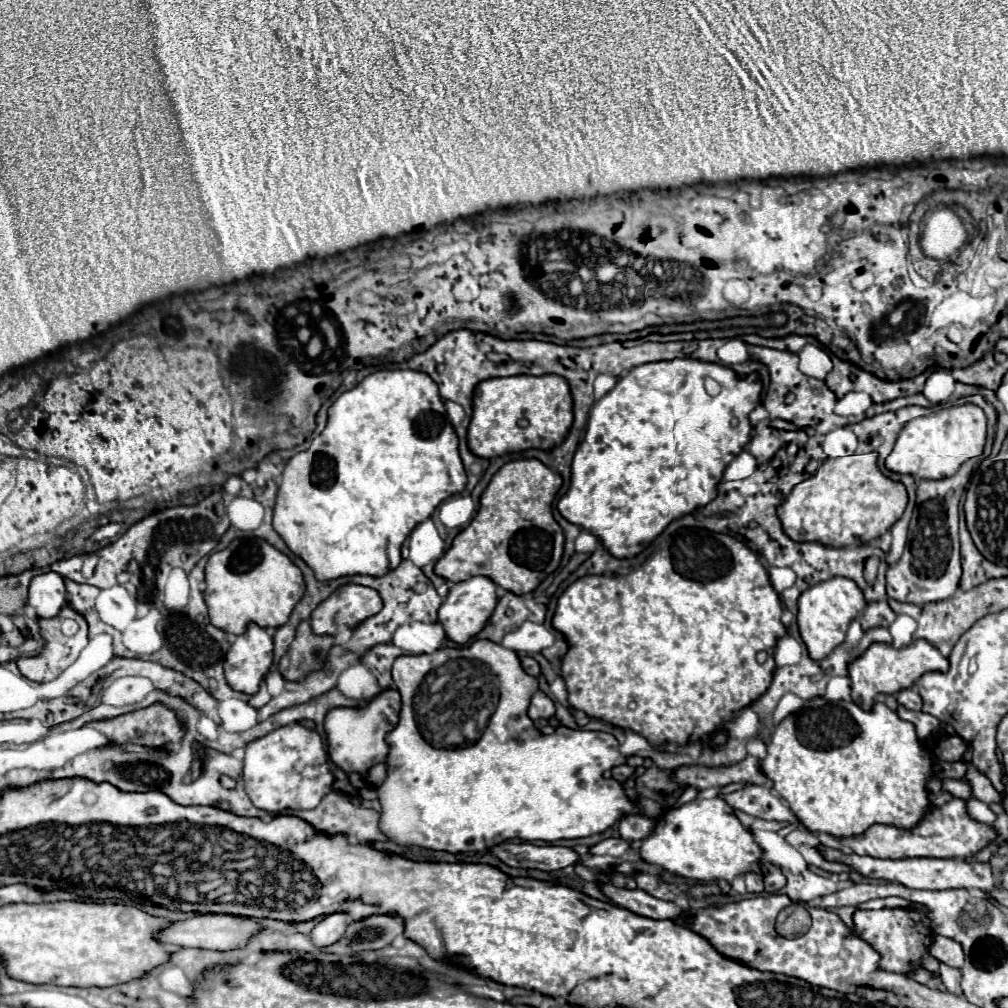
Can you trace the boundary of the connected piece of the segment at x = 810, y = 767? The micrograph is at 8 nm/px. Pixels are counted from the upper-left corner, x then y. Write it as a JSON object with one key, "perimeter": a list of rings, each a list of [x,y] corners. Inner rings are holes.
{"perimeter":[[[818,696],[818,698],[812,698],[812,700],[804,702],[804,706],[802,706],[798,712],[786,716],[786,718],[774,728],[774,732],[772,732],[768,744],[766,744],[766,756],[760,760],[760,770],[766,774],[766,778],[772,780],[774,790],[788,802],[790,810],[798,816],[798,820],[800,820],[804,826],[808,826],[810,830],[826,832],[826,834],[830,834],[830,836],[838,836],[838,838],[840,838],[840,836],[860,834],[860,832],[864,832],[864,828],[868,828],[868,826],[872,826],[872,824],[892,824],[892,826],[898,826],[898,828],[912,828],[912,824],[916,824],[916,822],[928,812],[928,808],[926,808],[926,806],[928,806],[928,794],[926,794],[926,790],[924,790],[926,780],[932,778],[932,776],[938,776],[938,778],[956,778],[956,780],[964,778],[966,768],[968,768],[972,759],[972,750],[970,747],[964,753],[964,758],[966,758],[967,761],[952,762],[952,764],[950,764],[950,762],[938,762],[928,750],[924,750],[924,748],[920,746],[918,736],[916,736],[916,728],[914,728],[910,722],[900,720],[900,718],[896,716],[896,712],[890,710],[890,708],[888,708],[884,702],[880,702],[880,700],[874,702],[872,710],[862,710],[862,708],[860,708],[858,704],[854,704],[854,702],[844,702],[844,700],[840,700],[840,702],[830,702],[830,700],[826,700],[824,696]]]}

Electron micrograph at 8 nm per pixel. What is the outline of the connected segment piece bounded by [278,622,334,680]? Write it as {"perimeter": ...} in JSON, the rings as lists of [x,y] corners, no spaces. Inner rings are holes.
{"perimeter":[[[300,622],[296,638],[288,646],[288,652],[280,658],[280,674],[286,680],[302,680],[306,674],[324,666],[324,660],[332,646],[332,636],[316,636],[308,622]]]}

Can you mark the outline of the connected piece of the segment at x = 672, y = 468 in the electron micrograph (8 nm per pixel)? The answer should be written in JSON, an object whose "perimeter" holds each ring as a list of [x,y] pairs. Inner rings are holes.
{"perimeter":[[[676,358],[676,360],[658,360],[658,362],[648,362],[648,364],[640,364],[636,368],[632,368],[626,376],[622,376],[616,386],[602,396],[600,400],[594,402],[592,410],[590,410],[590,418],[588,418],[588,426],[586,426],[586,434],[584,440],[580,442],[576,454],[574,454],[574,462],[572,462],[572,480],[570,480],[570,488],[568,492],[558,500],[558,512],[572,524],[592,532],[596,538],[600,538],[600,542],[604,544],[604,548],[616,556],[616,558],[632,558],[638,552],[642,552],[658,534],[662,534],[662,530],[676,518],[682,518],[690,512],[694,512],[700,506],[706,506],[710,500],[716,498],[716,484],[722,480],[722,472],[724,468],[744,450],[744,446],[750,442],[750,420],[748,414],[756,408],[758,400],[760,400],[760,392],[762,392],[762,382],[756,374],[750,374],[746,378],[740,378],[732,368],[724,366],[724,364],[714,364],[714,362],[702,362],[696,358]],[[704,378],[714,378],[720,384],[720,392],[718,396],[710,396],[704,390]]]}

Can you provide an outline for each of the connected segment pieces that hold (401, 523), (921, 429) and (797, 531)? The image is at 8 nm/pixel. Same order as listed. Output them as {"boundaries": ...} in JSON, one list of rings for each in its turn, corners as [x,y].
{"boundaries":[[[[378,370],[370,376],[366,376],[358,386],[354,386],[348,392],[342,392],[334,404],[328,408],[328,424],[322,430],[320,436],[312,438],[312,444],[308,450],[302,450],[294,454],[282,472],[282,484],[276,494],[276,506],[274,506],[274,530],[284,538],[288,548],[300,556],[312,570],[318,580],[334,580],[340,576],[352,576],[352,574],[368,574],[368,576],[384,576],[386,572],[394,570],[400,564],[400,546],[408,538],[408,534],[414,530],[416,524],[424,522],[432,516],[434,508],[454,496],[460,494],[466,486],[466,470],[458,454],[458,436],[454,432],[454,426],[448,418],[448,412],[444,408],[444,402],[440,400],[440,392],[436,388],[436,382],[430,376],[424,376],[424,372],[416,370]]],[[[976,404],[946,406],[930,416],[920,416],[904,424],[894,444],[894,450],[886,458],[886,468],[898,474],[914,474],[920,478],[940,480],[952,476],[962,462],[980,456],[986,442],[986,416]]],[[[876,452],[826,458],[818,472],[792,488],[778,506],[784,532],[796,542],[820,542],[826,546],[860,546],[878,538],[902,516],[908,496],[902,482],[894,482],[878,470]]]]}

